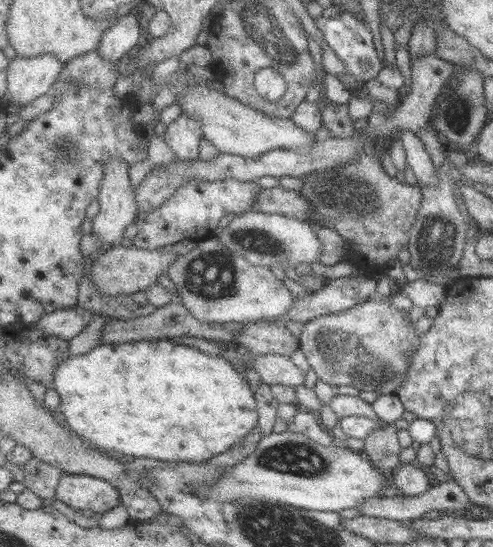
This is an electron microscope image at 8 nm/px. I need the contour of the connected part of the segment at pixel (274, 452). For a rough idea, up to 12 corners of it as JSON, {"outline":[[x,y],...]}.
{"outline":[[284,430],[196,483],[198,498],[322,512],[380,497],[389,474]]}

